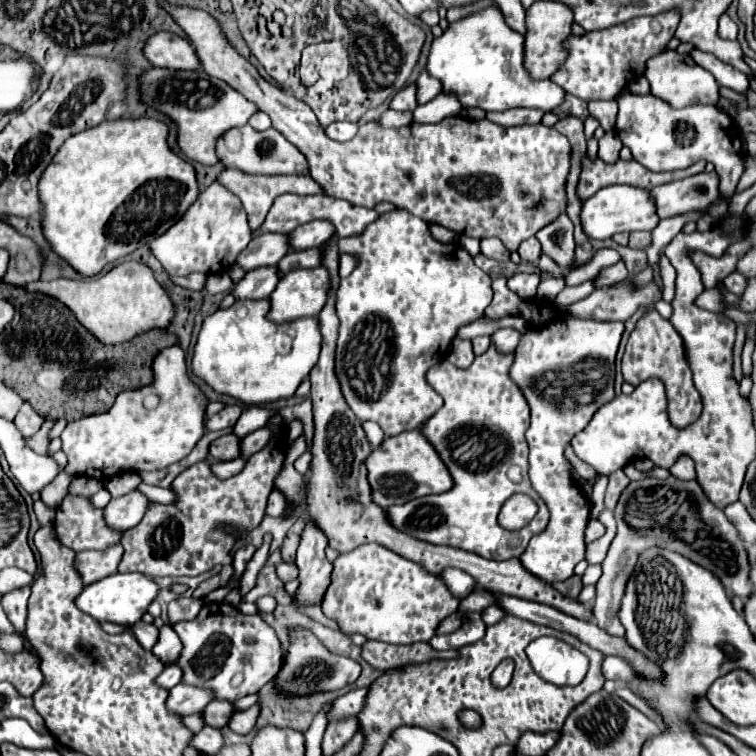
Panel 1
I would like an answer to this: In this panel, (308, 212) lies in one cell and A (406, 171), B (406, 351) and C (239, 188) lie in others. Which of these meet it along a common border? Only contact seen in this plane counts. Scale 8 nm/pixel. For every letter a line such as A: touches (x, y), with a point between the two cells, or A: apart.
A: touches (347, 201)
B: touches (363, 231)
C: touches (282, 194)

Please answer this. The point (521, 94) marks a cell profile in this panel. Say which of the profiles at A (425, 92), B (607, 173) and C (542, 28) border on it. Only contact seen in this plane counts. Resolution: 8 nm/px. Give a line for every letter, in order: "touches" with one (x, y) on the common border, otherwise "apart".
A: touches (434, 78)
B: apart
C: touches (525, 65)

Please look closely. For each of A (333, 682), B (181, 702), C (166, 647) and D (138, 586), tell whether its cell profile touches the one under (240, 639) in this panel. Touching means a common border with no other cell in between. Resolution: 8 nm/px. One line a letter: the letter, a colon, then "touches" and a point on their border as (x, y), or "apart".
A: touches (279, 669)
B: touches (200, 686)
C: touches (181, 642)
D: apart

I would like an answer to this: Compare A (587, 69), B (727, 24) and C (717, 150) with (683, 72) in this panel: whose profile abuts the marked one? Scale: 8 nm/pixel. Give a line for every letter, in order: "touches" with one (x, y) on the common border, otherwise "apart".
A: touches (650, 58)
B: apart
C: touches (684, 106)

